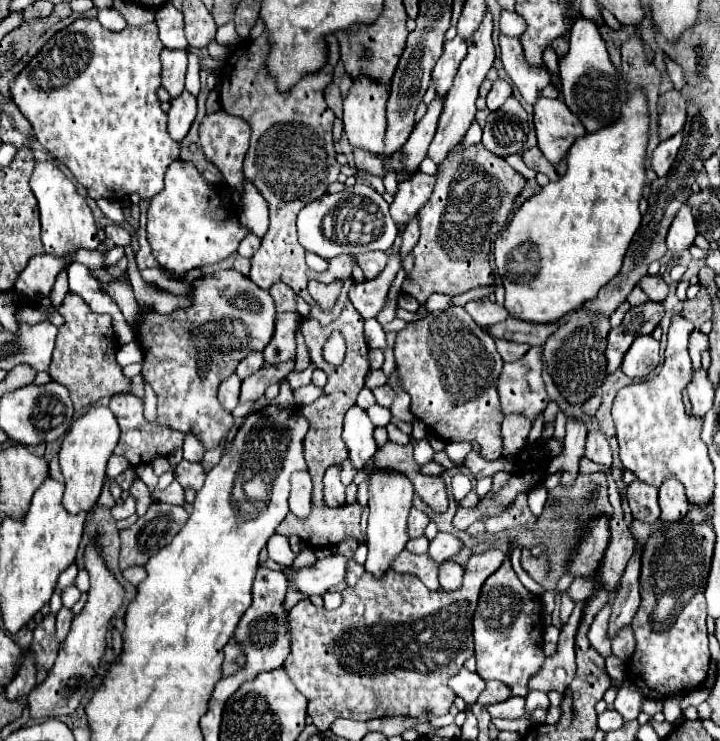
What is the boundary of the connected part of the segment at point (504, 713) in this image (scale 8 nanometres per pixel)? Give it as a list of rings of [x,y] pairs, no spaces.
[[[509,697],[507,701],[489,705],[487,711],[489,711],[489,715],[493,719],[495,717],[501,717],[501,719],[517,719],[525,711],[525,699],[523,697]]]

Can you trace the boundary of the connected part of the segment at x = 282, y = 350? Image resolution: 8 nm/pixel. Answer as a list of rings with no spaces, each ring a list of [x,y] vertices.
[[[287,311],[287,313],[277,313],[275,317],[275,333],[267,347],[263,349],[265,361],[267,363],[281,363],[287,359],[295,357],[295,329],[297,329],[297,315]]]

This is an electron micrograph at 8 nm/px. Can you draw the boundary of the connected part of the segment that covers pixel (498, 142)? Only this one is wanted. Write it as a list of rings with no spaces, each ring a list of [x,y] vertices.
[[[509,97],[499,111],[487,115],[487,125],[483,127],[483,145],[497,157],[509,157],[523,151],[527,133],[527,113],[515,97]]]

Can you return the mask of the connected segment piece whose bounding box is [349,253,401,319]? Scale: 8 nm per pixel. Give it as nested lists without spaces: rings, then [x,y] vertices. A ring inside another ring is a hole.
[[[393,253],[391,261],[387,263],[387,269],[379,277],[375,277],[373,281],[367,281],[367,283],[355,283],[349,289],[349,299],[363,319],[377,317],[377,313],[385,307],[387,291],[399,269],[401,269],[399,253]]]

